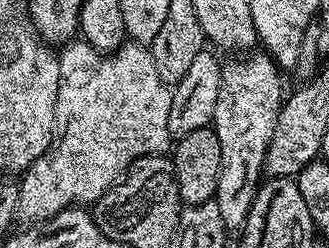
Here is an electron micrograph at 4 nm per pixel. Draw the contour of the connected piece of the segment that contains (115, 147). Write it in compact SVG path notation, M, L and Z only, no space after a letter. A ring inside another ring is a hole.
M71 41L61 48L60 89L56 93L56 121L48 149L21 176L18 183L18 215L33 225L51 219L66 207L93 205L140 157L169 152L172 136L168 129L168 109L172 91L156 73L149 46L125 42L119 51L103 53L85 41Z

